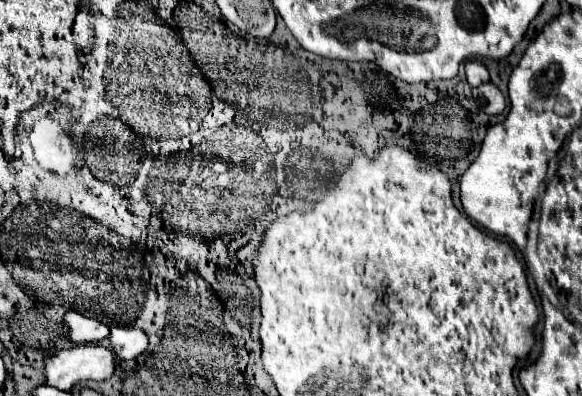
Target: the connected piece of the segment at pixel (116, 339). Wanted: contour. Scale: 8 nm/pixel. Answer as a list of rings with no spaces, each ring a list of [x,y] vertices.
[[[111,327],[107,339],[119,359],[135,359],[147,349],[147,335],[135,327]]]

